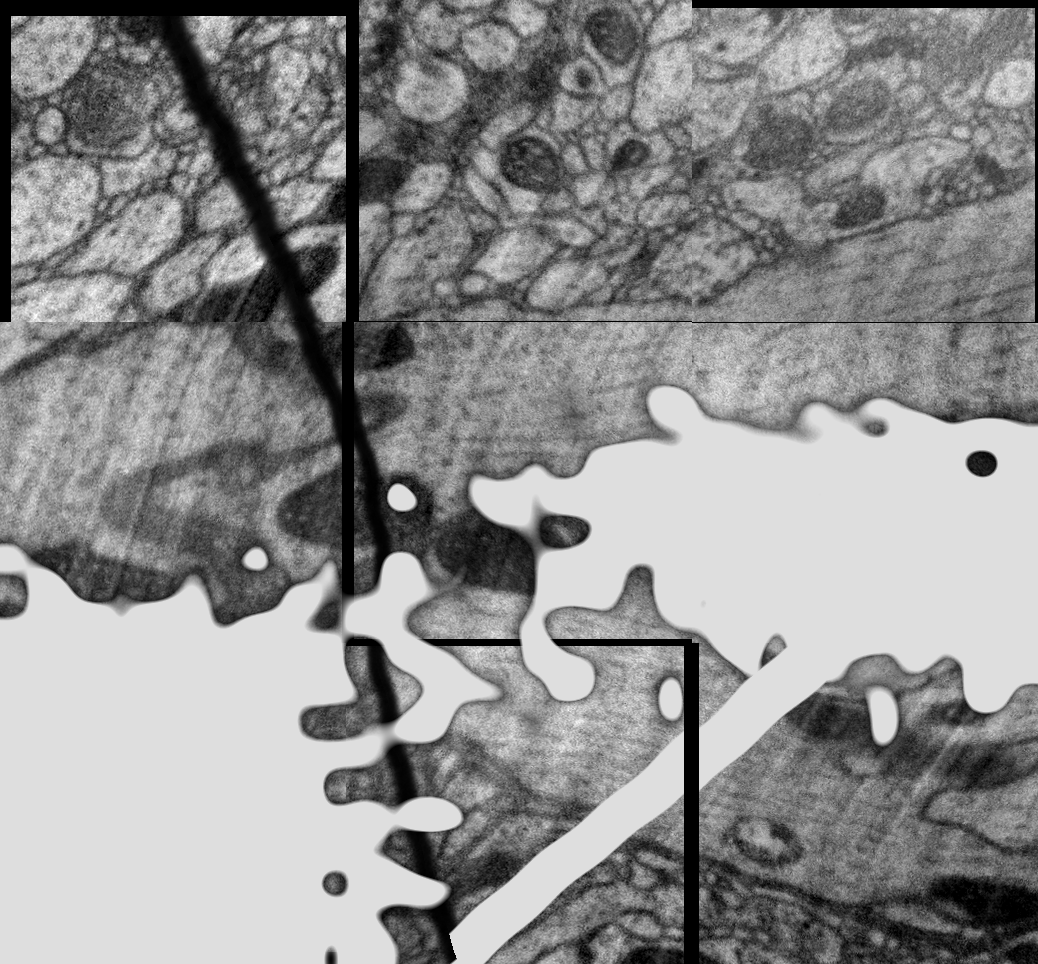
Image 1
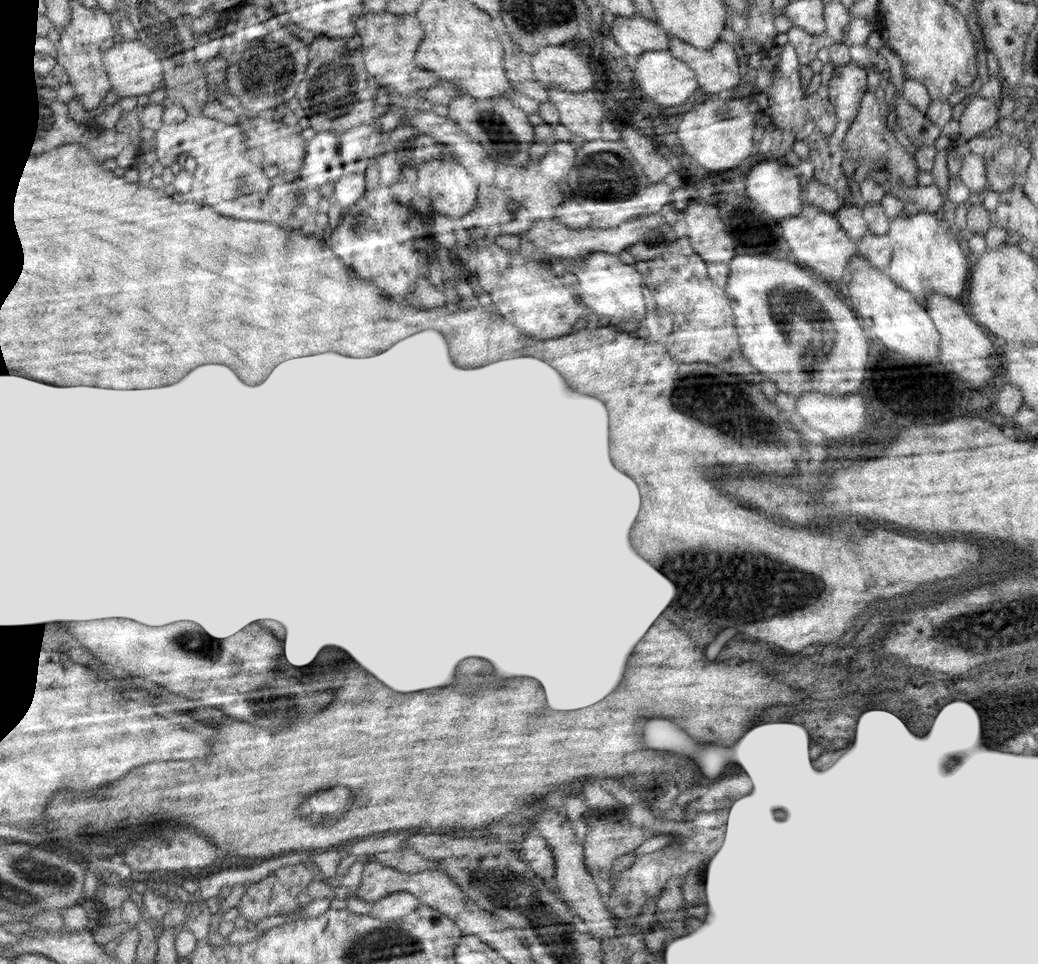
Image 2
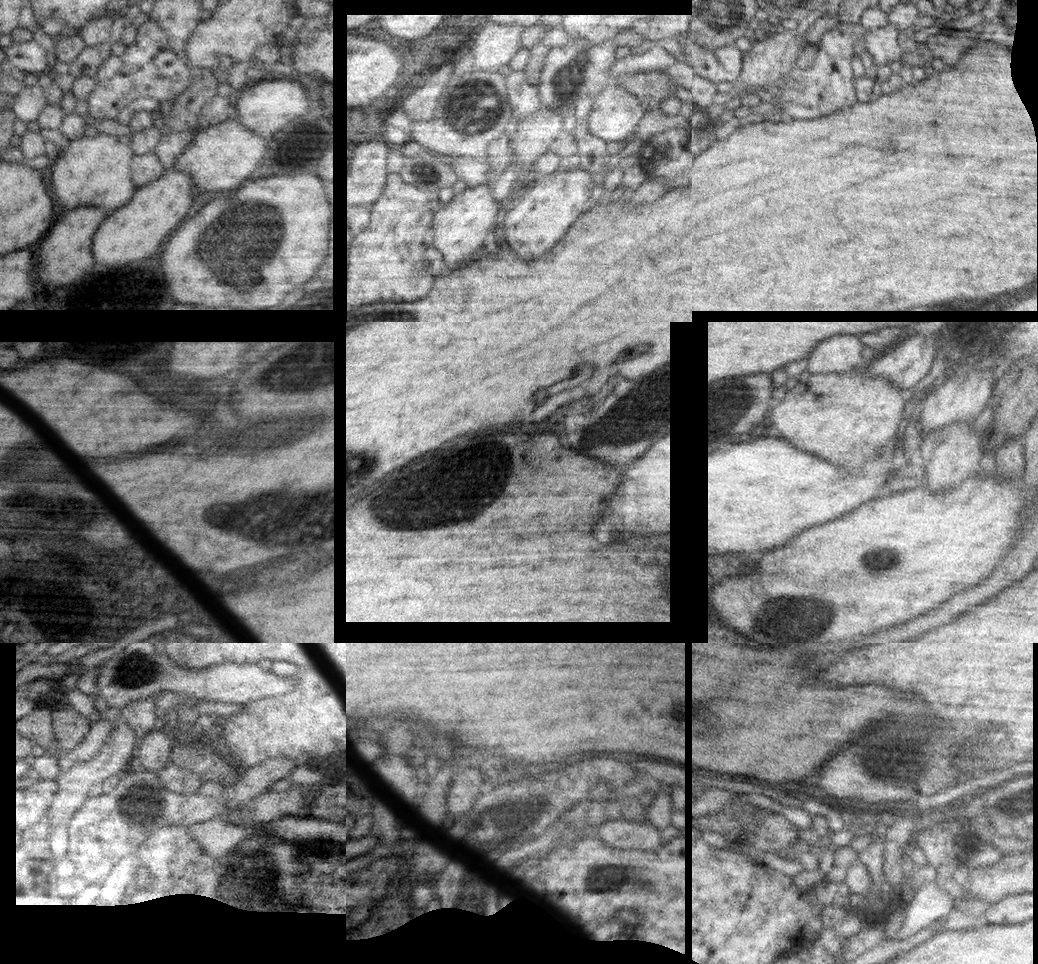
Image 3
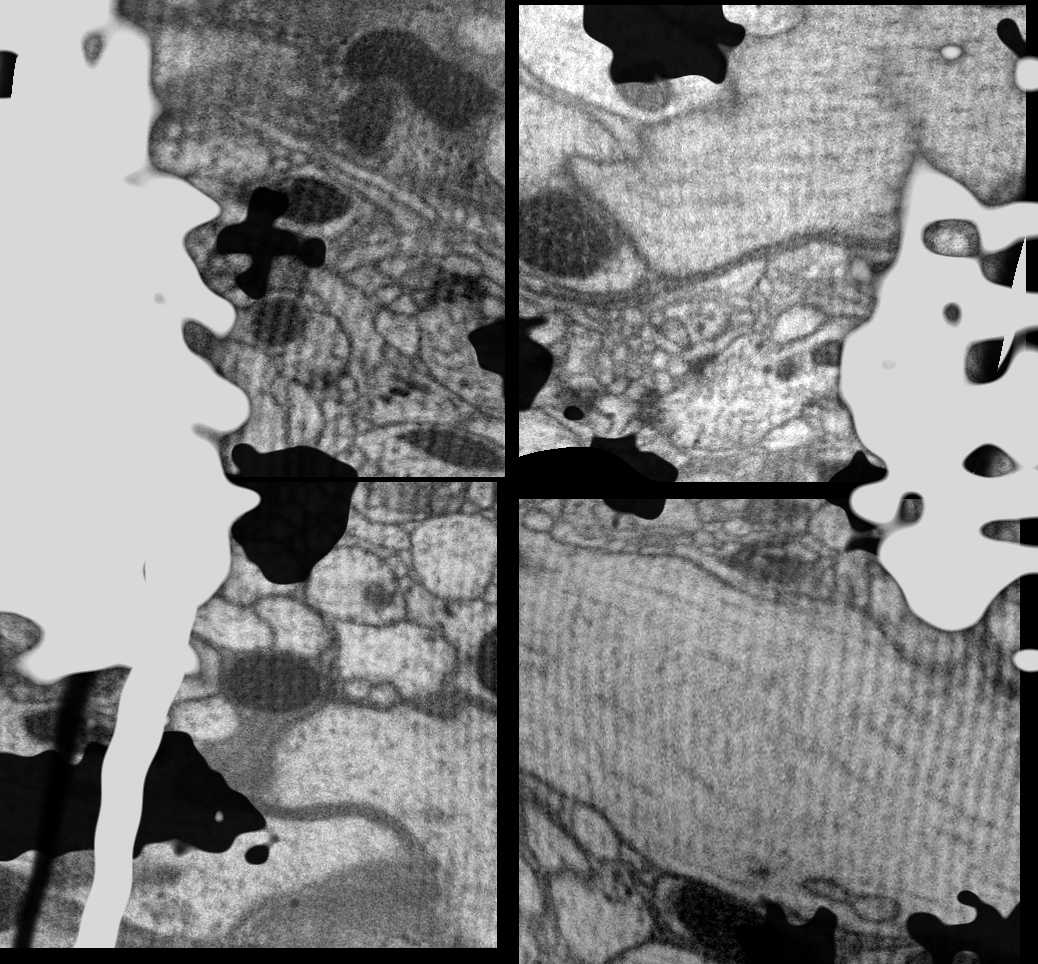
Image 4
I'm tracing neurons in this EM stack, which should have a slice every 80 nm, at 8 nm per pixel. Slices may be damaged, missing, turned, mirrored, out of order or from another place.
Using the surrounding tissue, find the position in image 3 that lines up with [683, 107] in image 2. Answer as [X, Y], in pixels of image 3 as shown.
[389, 40]

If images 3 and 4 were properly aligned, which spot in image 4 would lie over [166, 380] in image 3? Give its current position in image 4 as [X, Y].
[229, 736]

